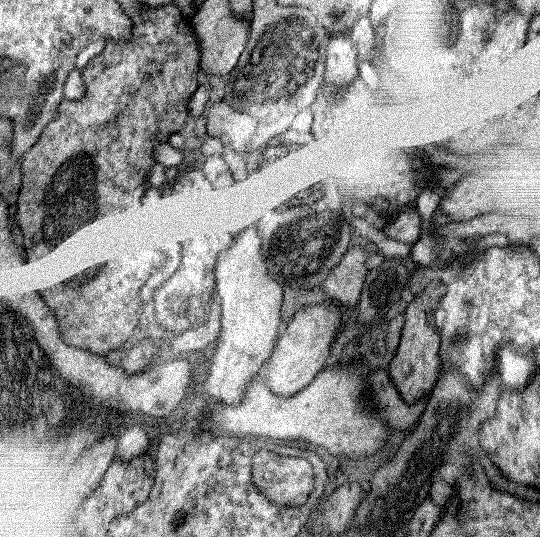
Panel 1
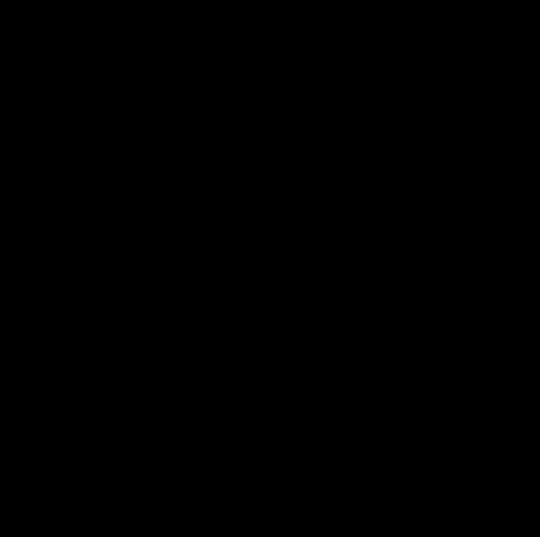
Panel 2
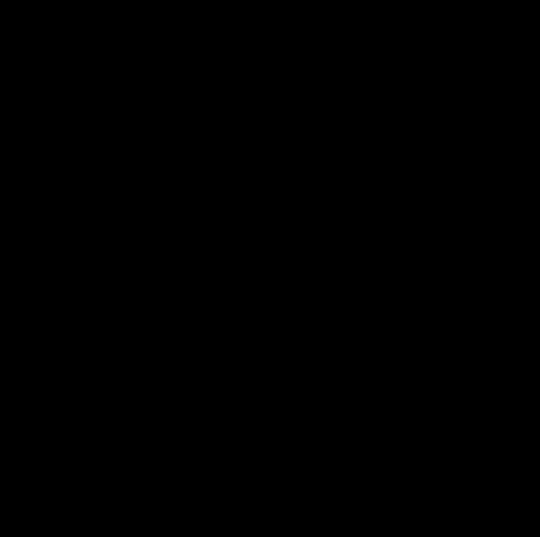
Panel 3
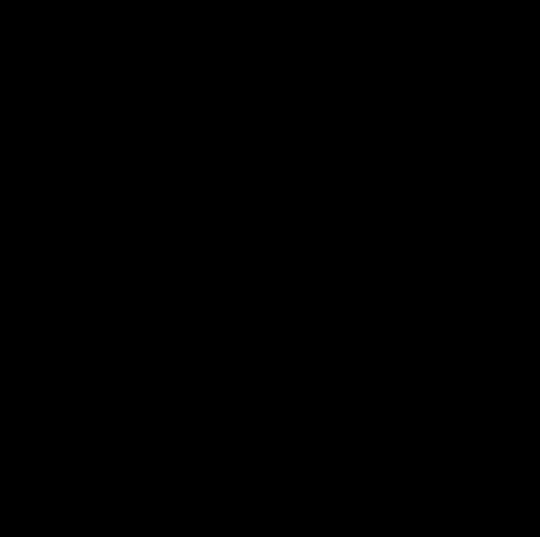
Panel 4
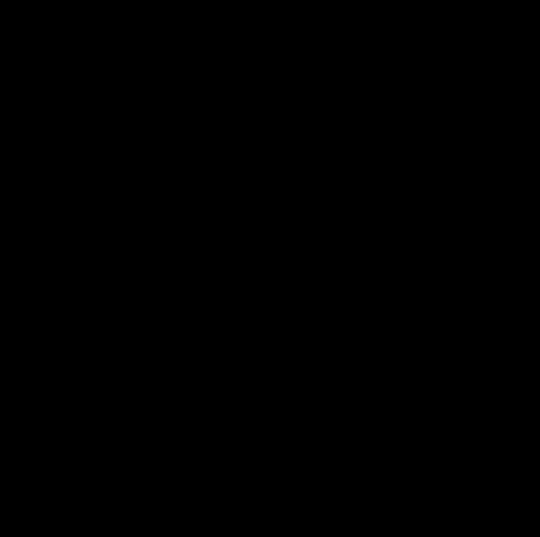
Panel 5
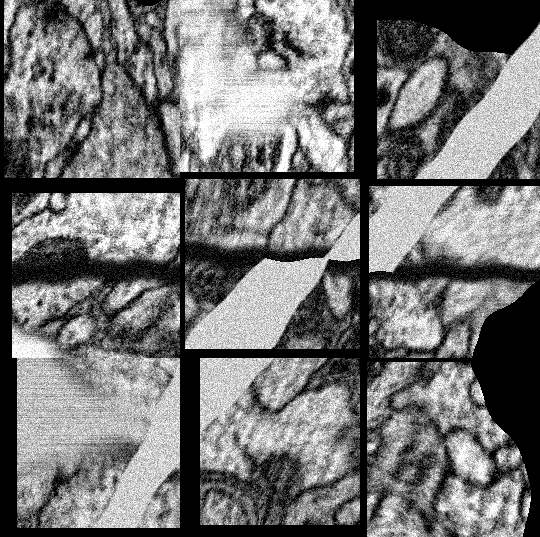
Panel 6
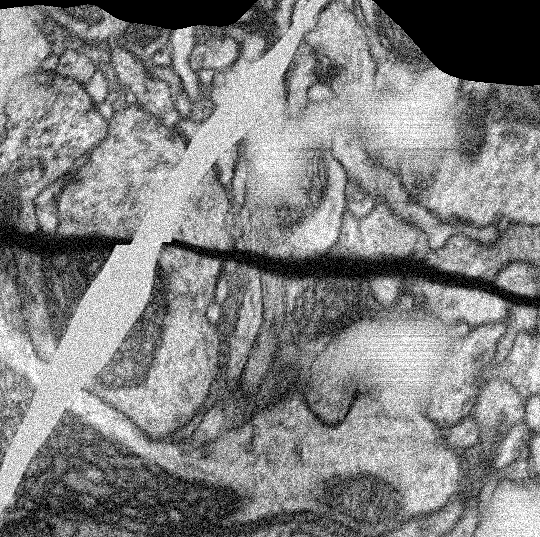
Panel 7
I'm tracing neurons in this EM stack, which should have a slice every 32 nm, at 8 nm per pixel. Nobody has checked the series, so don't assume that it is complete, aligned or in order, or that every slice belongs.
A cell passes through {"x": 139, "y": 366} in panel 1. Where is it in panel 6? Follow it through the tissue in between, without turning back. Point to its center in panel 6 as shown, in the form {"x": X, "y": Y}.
{"x": 78, "y": 331}

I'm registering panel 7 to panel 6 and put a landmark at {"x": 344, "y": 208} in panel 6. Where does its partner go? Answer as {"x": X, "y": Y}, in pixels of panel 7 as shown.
{"x": 405, "y": 231}

